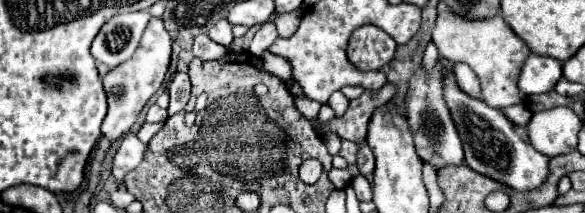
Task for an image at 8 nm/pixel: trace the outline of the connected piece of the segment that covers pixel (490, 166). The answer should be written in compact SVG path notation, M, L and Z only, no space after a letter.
M442 67L442 87L444 101L448 103L448 111L452 111L452 121L456 123L458 135L464 145L464 161L476 173L492 177L500 183L506 183L512 189L528 191L542 185L548 177L548 157L538 153L530 141L524 127L510 123L510 119L494 107L488 107L482 99L472 99L464 91L460 91L452 69Z

